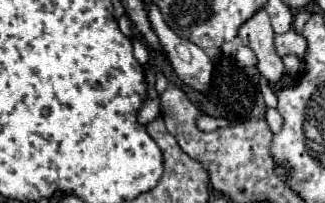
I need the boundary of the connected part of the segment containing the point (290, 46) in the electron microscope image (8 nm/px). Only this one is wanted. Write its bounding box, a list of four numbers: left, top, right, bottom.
[275,29,307,59]

